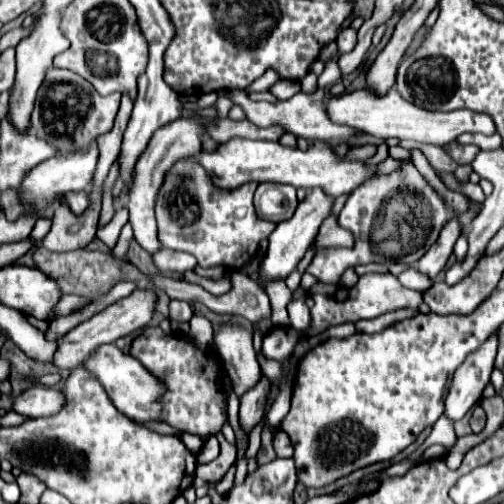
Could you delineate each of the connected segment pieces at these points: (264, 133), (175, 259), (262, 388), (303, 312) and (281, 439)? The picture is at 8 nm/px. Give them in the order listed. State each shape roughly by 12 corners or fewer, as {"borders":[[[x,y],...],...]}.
{"borders":[[[256,127],[256,139],[278,141],[282,127]],[[162,249],[154,253],[160,271],[176,273],[194,269],[196,257]],[[266,377],[240,397],[240,429],[264,421],[272,389]],[[306,295],[288,303],[292,327],[304,331],[310,325]],[[276,431],[274,449],[278,457],[292,457],[290,437]]]}

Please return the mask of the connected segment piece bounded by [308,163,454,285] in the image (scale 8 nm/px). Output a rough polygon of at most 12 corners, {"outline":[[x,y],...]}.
{"outline":[[404,163],[340,211],[354,249],[316,253],[338,283],[360,263],[414,265],[454,211]]}

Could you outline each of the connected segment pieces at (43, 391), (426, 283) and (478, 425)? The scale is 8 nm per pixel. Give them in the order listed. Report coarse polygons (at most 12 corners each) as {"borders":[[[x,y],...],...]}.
{"borders":[[[30,387],[14,399],[24,417],[58,413],[64,399],[50,387]],[[408,267],[398,275],[404,287],[414,291],[428,291],[432,279]],[[482,407],[472,409],[470,427],[480,433],[486,425],[486,413]]]}

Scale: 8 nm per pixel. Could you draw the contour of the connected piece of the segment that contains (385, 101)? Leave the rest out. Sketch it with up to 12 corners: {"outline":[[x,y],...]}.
{"outline":[[392,87],[328,99],[332,121],[380,139],[446,145],[492,135],[484,113],[420,109]]}

